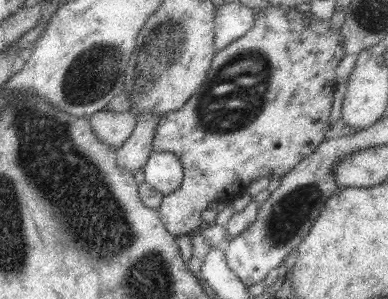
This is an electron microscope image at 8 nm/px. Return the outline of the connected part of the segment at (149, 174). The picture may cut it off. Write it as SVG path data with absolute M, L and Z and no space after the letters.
M151 150L142 166L144 182L150 184L162 195L173 193L183 178L183 167L174 153Z

